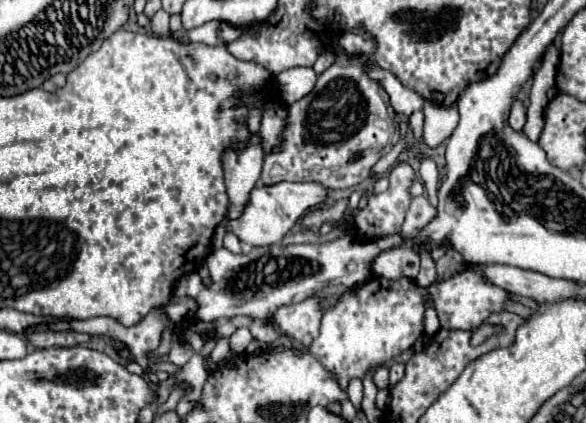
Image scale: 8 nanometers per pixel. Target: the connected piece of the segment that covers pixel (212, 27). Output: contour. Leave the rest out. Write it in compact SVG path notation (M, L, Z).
M212 20L212 22L206 22L200 28L183 31L180 38L176 36L172 36L172 38L175 40L190 40L190 42L202 42L202 44L208 44L208 46L216 46L220 42L218 40L218 28L220 28L220 20Z

